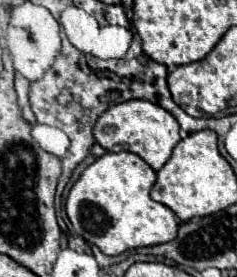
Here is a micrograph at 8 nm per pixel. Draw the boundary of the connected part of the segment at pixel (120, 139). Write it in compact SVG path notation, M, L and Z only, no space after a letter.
M130 99L106 109L94 125L94 137L106 151L130 151L140 155L154 171L158 171L168 159L174 145L180 141L178 121L160 105L142 99Z

